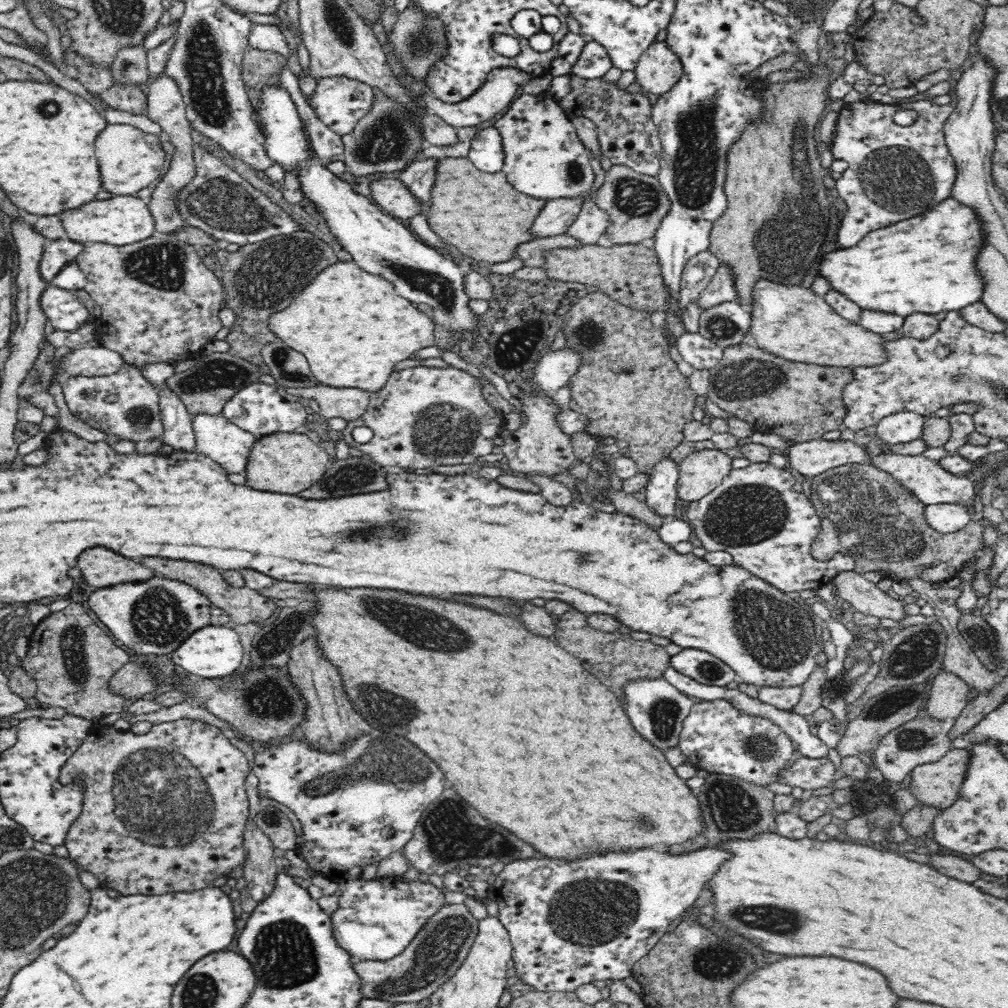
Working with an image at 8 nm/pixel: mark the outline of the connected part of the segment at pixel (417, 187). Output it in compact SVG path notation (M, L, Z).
M426 158L426 162L420 160L412 162L410 166L402 169L397 179L406 186L408 192L412 194L421 208L428 206L428 198L430 198L430 190L432 190L432 182L434 182L435 158Z

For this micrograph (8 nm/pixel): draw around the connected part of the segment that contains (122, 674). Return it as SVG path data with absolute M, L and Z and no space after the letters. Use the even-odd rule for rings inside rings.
M132 662L126 663L108 679L107 688L122 698L134 699L154 690L149 669Z

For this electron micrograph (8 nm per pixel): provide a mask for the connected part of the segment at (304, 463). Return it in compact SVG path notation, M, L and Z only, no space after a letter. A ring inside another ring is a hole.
M274 433L259 437L248 455L245 472L245 485L252 490L264 490L276 494L298 494L316 484L333 460L327 450L306 434ZM304 478L304 480L298 480Z

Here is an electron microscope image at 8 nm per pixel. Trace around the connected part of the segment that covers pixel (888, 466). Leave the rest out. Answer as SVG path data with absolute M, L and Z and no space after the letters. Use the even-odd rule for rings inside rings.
M874 431L874 436L868 437L864 441L868 447L868 455L870 460L874 461L874 466L878 467L884 472L892 474L897 481L900 481L908 490L910 490L916 497L920 499L925 505L942 505L942 504L957 504L958 506L965 506L967 513L974 514L974 502L977 496L974 494L974 484L962 475L955 475L942 470L937 466L936 460L929 460L922 455L896 455L889 453L882 453L889 444L880 440Z

